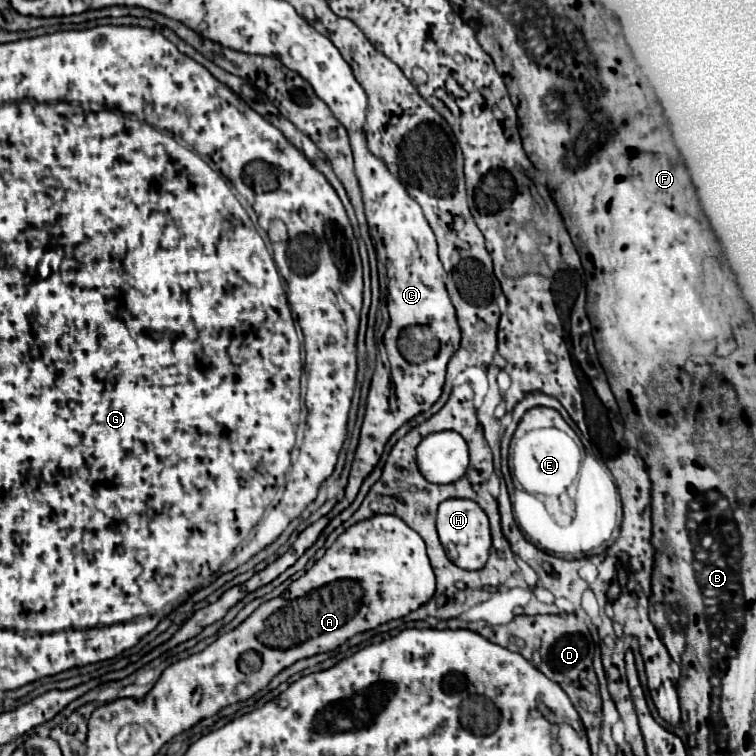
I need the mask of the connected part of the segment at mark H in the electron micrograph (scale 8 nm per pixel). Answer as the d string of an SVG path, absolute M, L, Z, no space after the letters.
M450 498L438 506L438 536L440 542L448 554L448 558L464 570L480 570L486 560L488 560L488 550L490 550L490 526L488 526L488 516L486 512L472 500L460 500L460 498Z

